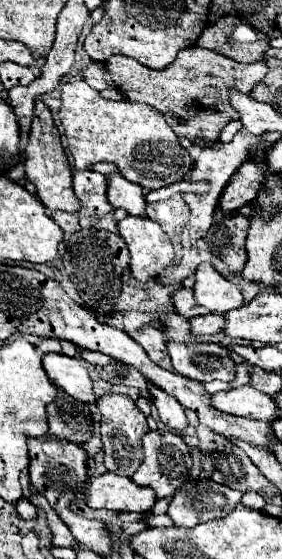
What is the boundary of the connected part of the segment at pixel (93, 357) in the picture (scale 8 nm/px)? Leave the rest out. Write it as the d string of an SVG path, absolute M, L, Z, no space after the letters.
M79 349L79 352L83 359L99 367L104 367L105 365L109 364L112 359L108 355L99 352L89 351L87 349Z

